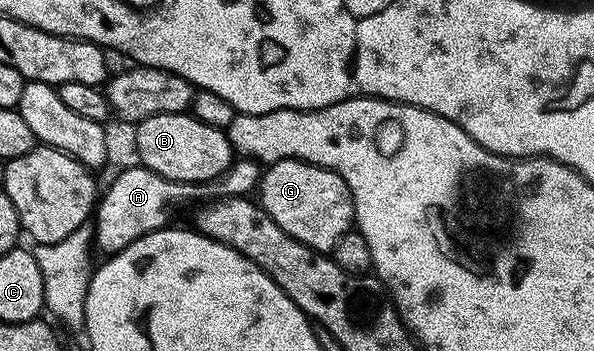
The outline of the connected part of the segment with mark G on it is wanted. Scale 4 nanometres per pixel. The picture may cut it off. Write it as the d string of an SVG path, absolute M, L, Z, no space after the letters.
M283 159L280 163L270 164L261 175L261 206L263 210L297 241L309 249L320 253L334 252L336 245L356 226L355 199L351 196L349 185L340 175L324 167L315 167L312 163L303 163L300 159Z

